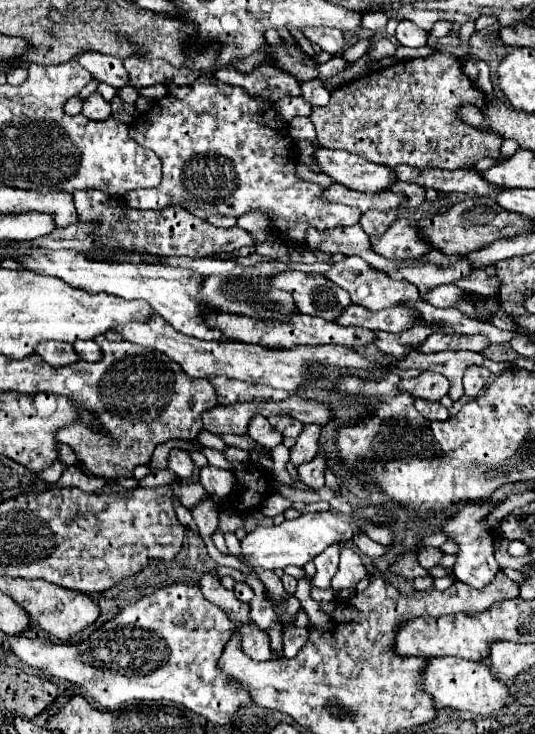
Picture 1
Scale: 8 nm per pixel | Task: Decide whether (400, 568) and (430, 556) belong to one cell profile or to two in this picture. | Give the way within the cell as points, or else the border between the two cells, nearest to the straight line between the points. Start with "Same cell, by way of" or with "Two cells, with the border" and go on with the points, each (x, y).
Two cells, with the border (416, 550), (418, 563), (424, 569), (428, 570)

